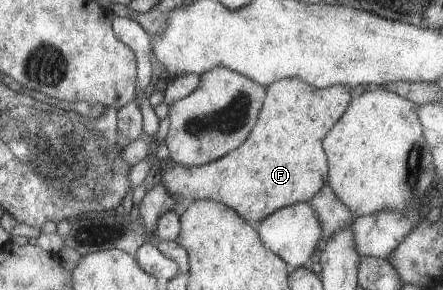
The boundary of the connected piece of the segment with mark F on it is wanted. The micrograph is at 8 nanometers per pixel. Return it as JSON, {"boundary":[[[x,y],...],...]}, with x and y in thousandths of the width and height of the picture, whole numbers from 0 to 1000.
{"boundary":[[[670,266],[634,269],[600,297],[598,376],[580,403],[580,445],[521,524],[476,562],[413,572],[395,562],[363,576],[361,624],[400,693],[391,734],[427,697],[476,690],[533,724],[553,762],[582,762],[625,721],[670,697],[695,697],[740,617],[740,548],[729,479],[749,431],[777,397],[797,314],[749,293],[713,303]]]}

